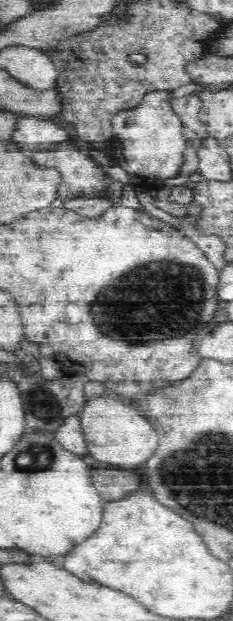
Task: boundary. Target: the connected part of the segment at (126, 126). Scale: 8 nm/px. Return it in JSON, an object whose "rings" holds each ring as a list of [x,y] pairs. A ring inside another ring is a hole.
{"rings":[[[160,88],[154,92],[144,92],[142,100],[134,108],[117,112],[111,125],[116,141],[116,160],[128,174],[138,176],[158,176],[162,180],[179,176],[184,164],[186,138],[182,133],[181,118],[173,111],[170,96],[174,88]]]}

